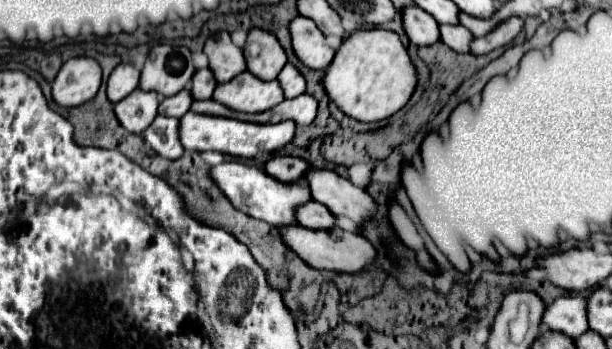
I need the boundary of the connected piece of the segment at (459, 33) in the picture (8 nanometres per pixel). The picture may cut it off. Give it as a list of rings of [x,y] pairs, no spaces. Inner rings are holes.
[[[440,25],[440,41],[456,53],[470,53],[470,41],[474,35],[464,25]]]

